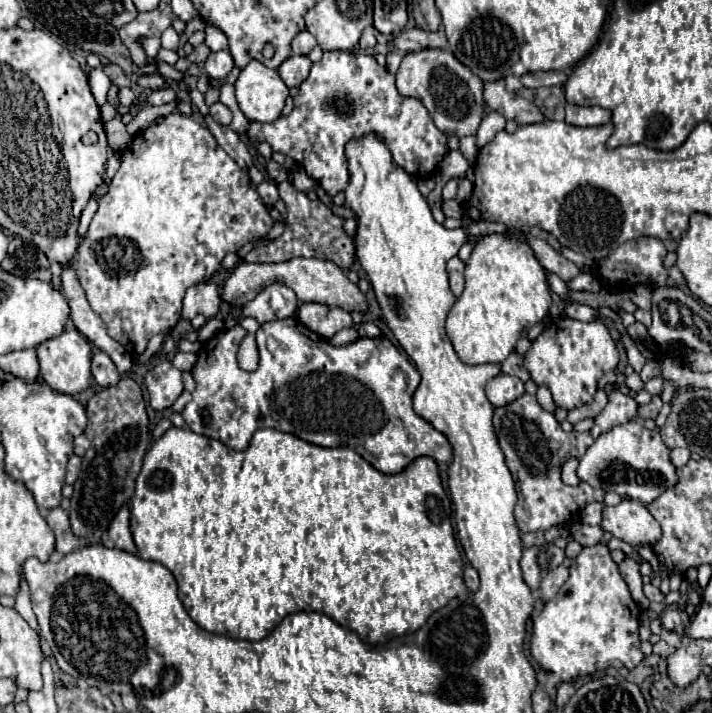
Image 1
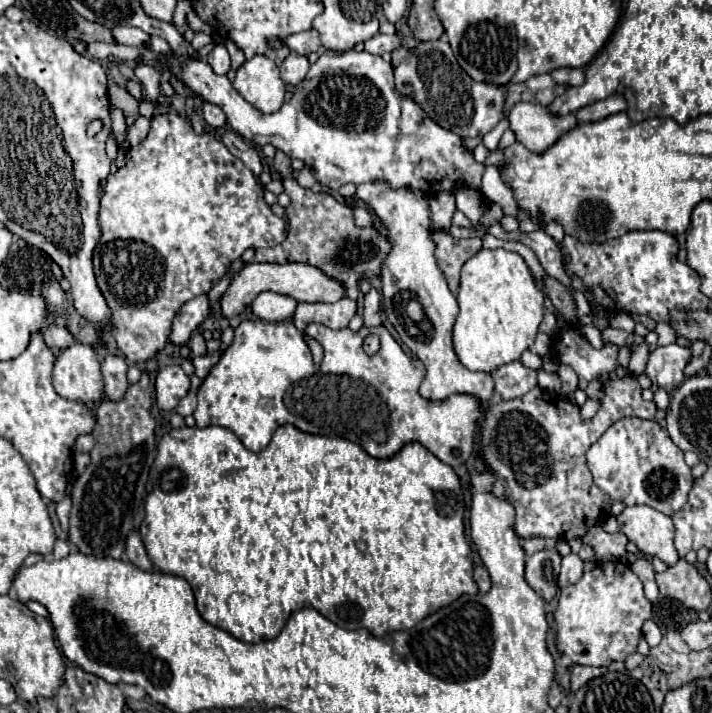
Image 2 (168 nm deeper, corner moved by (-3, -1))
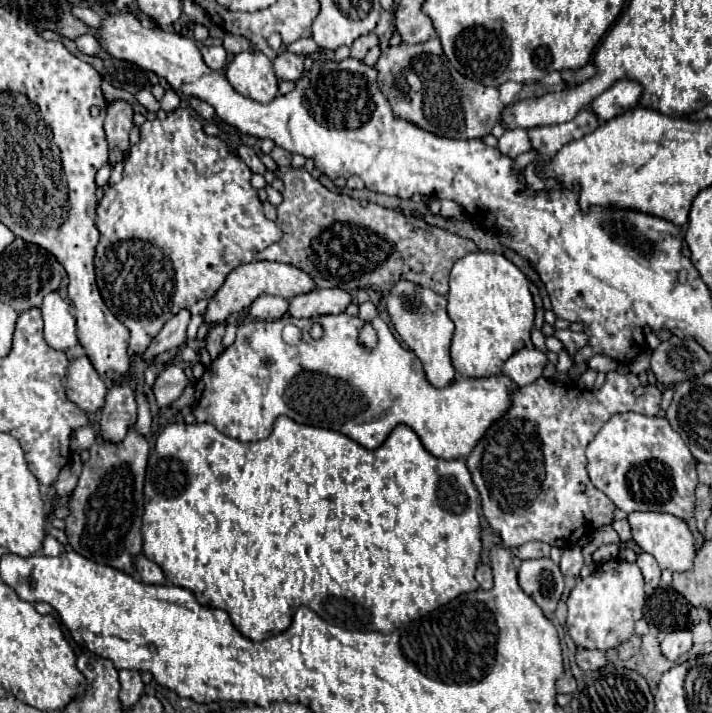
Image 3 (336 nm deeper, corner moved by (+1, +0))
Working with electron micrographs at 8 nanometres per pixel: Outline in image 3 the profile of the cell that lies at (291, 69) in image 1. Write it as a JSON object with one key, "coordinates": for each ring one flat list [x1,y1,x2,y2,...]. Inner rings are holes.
{"coordinates":[[283,51,281,55,277,55,277,59,273,61,273,69,277,79,281,81,297,81,303,73,303,57]]}

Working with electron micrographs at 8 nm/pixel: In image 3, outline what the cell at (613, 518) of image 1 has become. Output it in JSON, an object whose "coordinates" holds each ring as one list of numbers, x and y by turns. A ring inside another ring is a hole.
{"coordinates":[[633,511,627,515,627,521,631,525,633,541,649,555,653,555,661,569,669,571,687,571,693,567,695,547,693,547,693,535,687,527,687,523,679,517,673,517,669,513,653,513,653,511]]}

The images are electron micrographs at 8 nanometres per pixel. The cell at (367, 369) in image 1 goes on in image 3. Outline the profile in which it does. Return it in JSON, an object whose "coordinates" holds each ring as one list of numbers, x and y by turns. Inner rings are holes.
{"coordinates":[[347,313,341,315,321,315,315,319,293,319,283,317,277,321,247,321,237,327,237,337,231,347,223,349,221,355,211,361,205,369,203,377,195,383,195,403,193,415,197,423,211,423,227,437,239,441,261,441,267,439,273,431,273,423,277,417,285,415,297,423,323,427,331,431,339,431,349,439,357,441,365,449,377,449,385,443,389,433,397,425,411,427,423,447,439,459,465,459,489,425,509,409,511,385,507,377,459,377,453,385,445,389,435,389,425,381,423,365,419,357,403,349,399,341,393,337,387,323,379,317,371,321,373,329,377,331,379,343,373,351,365,351,357,343,357,333,363,329,365,321,359,317,349,317],[319,323,323,327,321,339,311,339,309,329],[285,325,297,325,301,329,301,343,289,345,283,341,281,333]]}

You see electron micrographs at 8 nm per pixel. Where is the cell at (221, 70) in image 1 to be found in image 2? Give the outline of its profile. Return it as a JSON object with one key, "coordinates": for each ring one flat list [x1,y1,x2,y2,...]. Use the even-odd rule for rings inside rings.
{"coordinates":[[217,44,217,46,211,50,211,54,207,56,207,62,211,64,211,68,213,68,217,74,227,74,227,70,231,68,231,66,229,66,229,54,227,54,227,50,225,50,223,44]]}

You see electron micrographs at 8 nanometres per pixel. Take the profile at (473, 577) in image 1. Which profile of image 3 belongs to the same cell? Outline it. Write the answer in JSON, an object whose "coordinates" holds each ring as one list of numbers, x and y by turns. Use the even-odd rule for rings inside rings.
{"coordinates":[[479,565,477,573,475,573,477,583,481,585,481,589,491,589,493,587,493,577,491,577,491,567,489,565]]}

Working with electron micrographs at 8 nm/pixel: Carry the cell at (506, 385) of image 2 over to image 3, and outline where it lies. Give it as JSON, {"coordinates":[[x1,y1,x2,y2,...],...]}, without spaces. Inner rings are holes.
{"coordinates":[[525,347,525,349,517,351,515,355,511,355,501,365,501,375,511,379,513,389,519,389,519,387,525,387,525,385,533,383,535,379,539,379,545,363,547,363,545,353]]}

